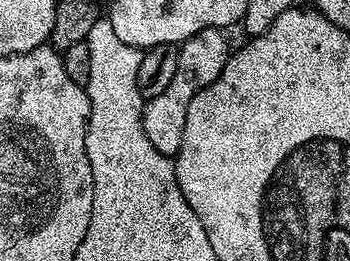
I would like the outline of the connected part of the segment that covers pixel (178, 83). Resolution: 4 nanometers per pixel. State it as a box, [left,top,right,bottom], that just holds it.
[143,29,233,158]

